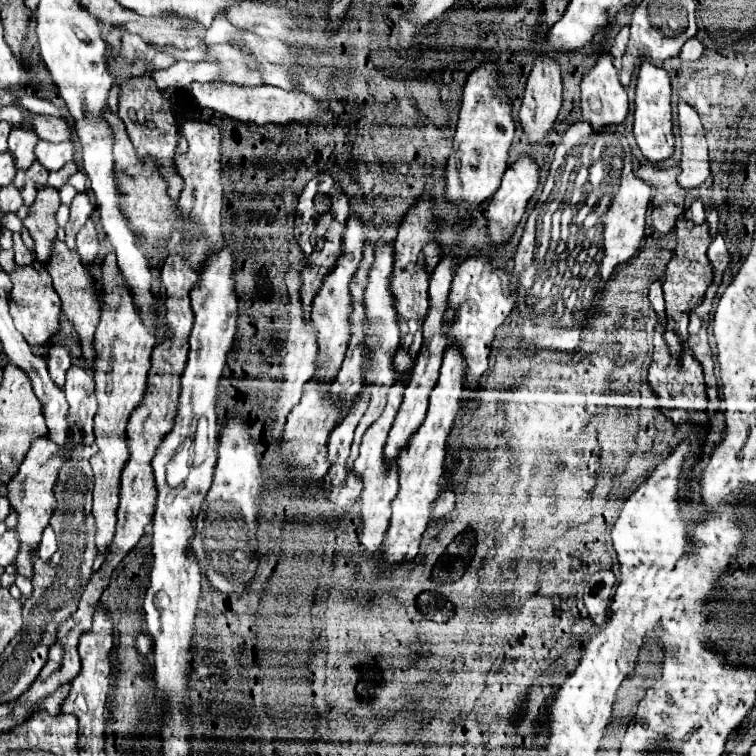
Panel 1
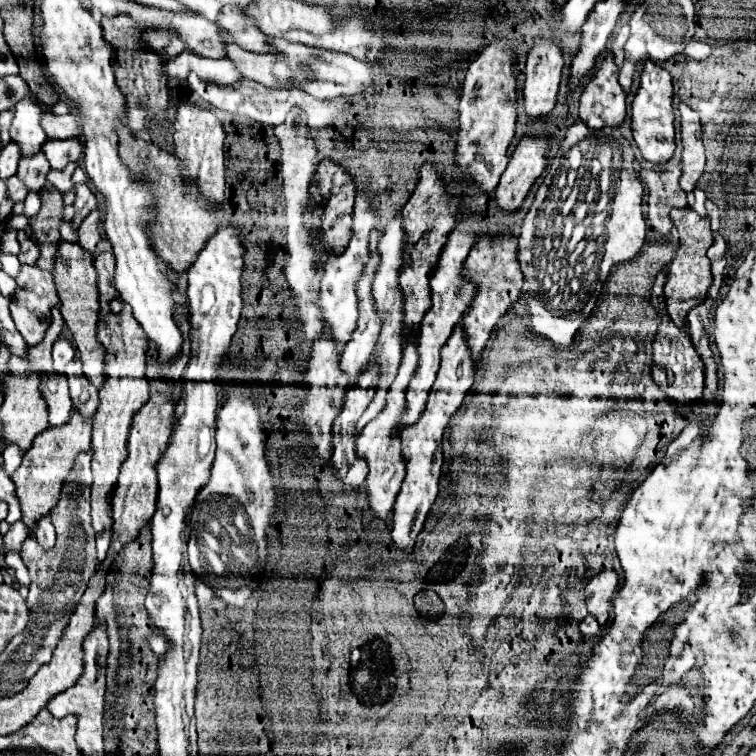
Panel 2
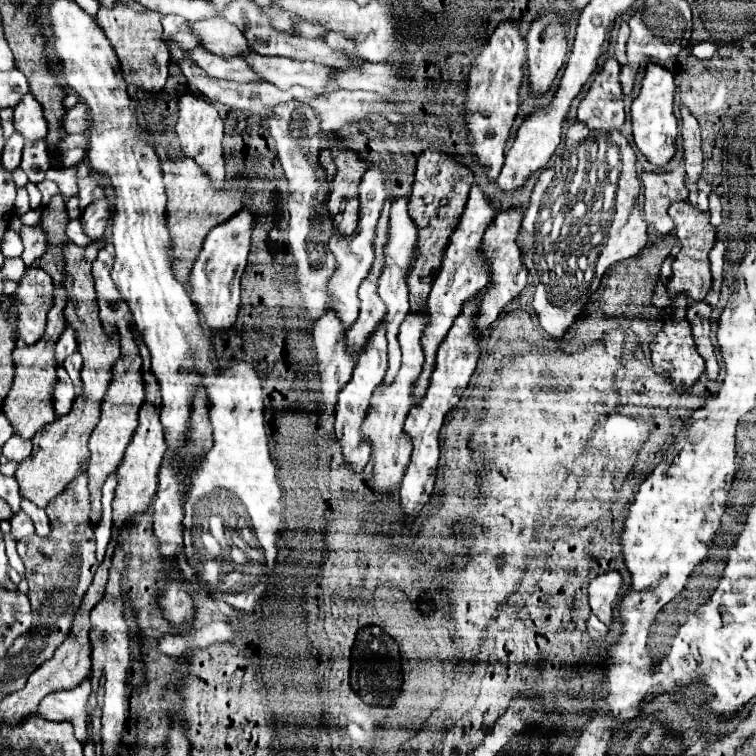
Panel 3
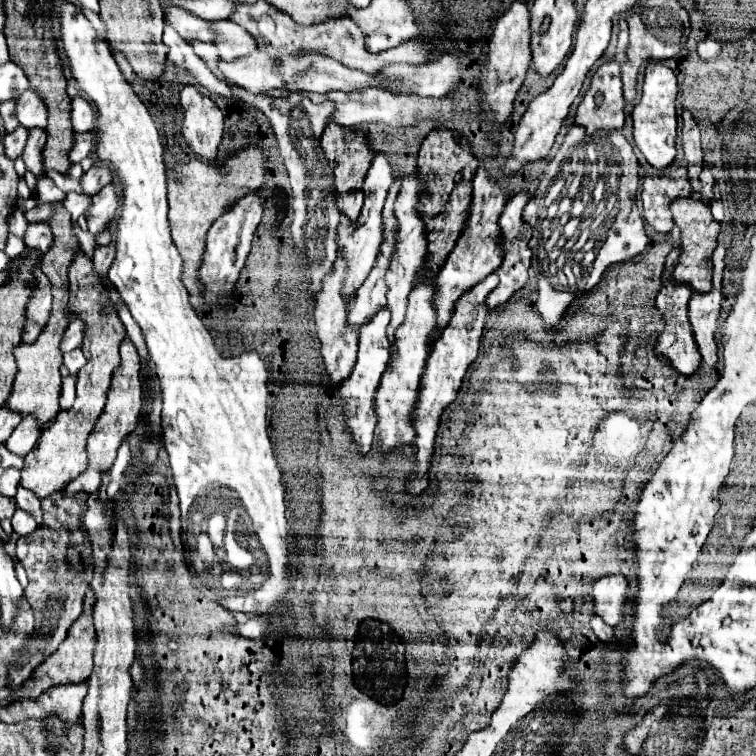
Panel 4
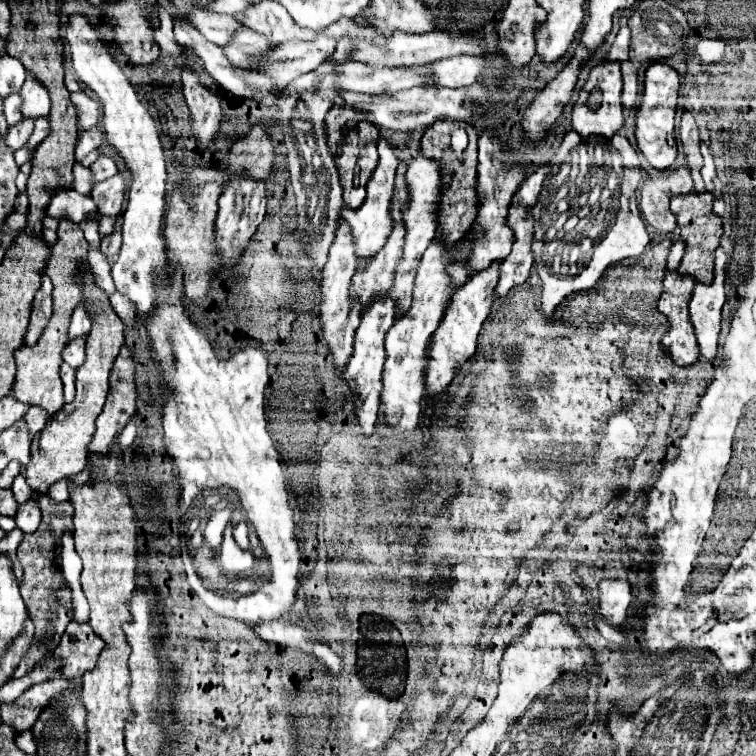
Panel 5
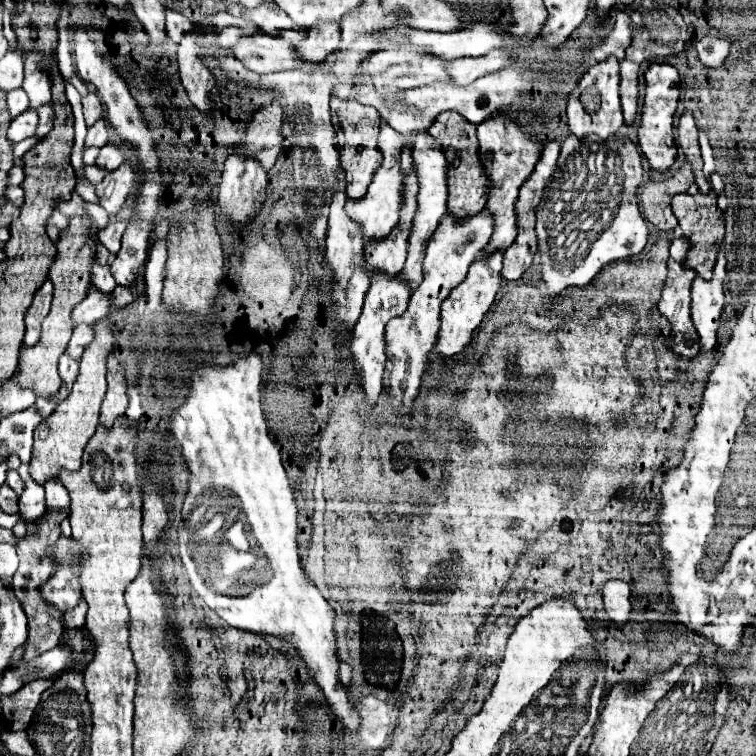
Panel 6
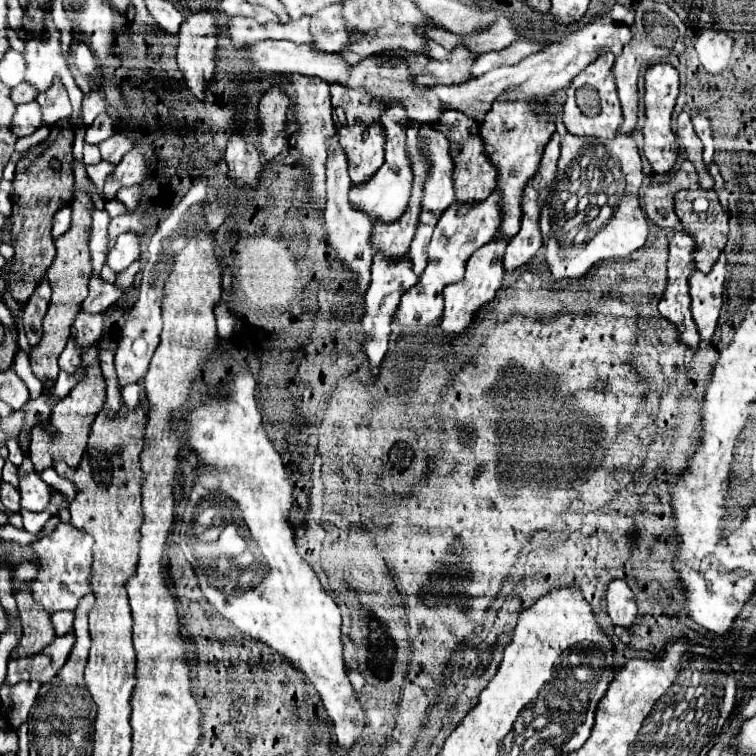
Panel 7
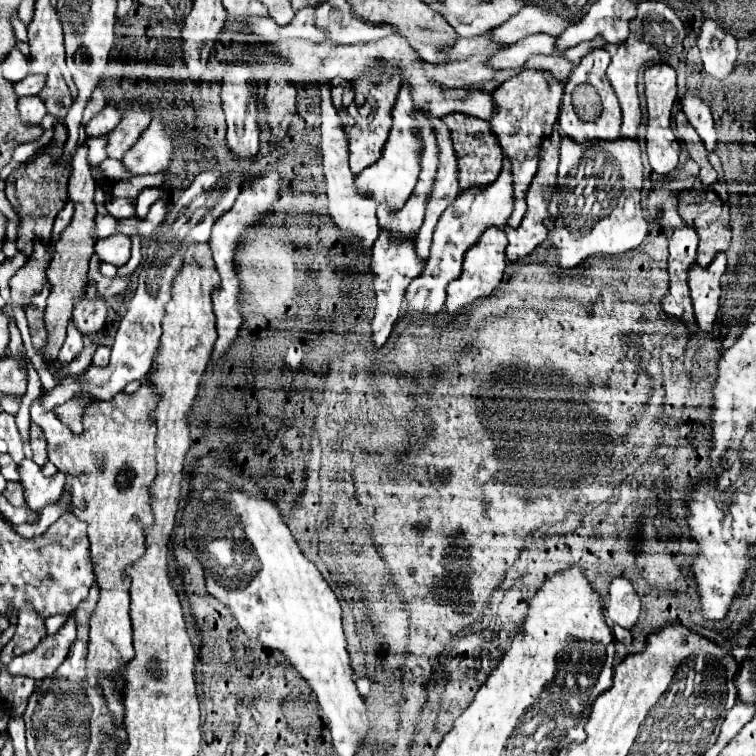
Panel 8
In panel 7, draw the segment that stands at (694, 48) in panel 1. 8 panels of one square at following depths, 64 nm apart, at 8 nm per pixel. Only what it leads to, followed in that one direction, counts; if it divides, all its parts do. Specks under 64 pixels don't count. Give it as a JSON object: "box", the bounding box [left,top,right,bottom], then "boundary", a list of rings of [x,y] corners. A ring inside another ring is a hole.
{"box":[696,30,734,74],"boundary":[[[702,30],[700,38],[696,40],[696,52],[700,56],[702,66],[710,74],[722,74],[732,58],[732,44],[734,38],[720,30]]]}

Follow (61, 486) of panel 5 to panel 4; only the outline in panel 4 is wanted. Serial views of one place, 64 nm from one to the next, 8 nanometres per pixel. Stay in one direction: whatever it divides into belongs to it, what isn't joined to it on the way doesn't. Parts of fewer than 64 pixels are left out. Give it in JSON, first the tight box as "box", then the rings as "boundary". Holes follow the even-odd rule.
{"box":[62,340,142,494],"boundary":[[[130,340],[122,342],[120,356],[122,356],[122,360],[120,360],[120,366],[114,370],[114,376],[112,376],[108,402],[106,402],[104,412],[98,418],[98,422],[96,422],[96,426],[94,426],[94,430],[90,432],[90,438],[88,438],[86,450],[88,450],[90,464],[88,464],[86,472],[82,472],[76,480],[68,482],[62,492],[92,492],[92,494],[96,494],[98,486],[100,486],[100,474],[112,466],[120,442],[126,436],[130,436],[138,426],[138,414],[140,414],[140,408],[142,408],[140,358],[138,358],[138,352],[136,352],[136,348],[134,348],[134,344]]]}

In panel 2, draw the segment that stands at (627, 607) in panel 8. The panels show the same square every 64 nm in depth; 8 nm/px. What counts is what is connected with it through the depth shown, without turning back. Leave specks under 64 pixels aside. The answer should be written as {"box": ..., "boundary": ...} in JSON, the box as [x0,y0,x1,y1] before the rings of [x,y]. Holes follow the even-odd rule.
{"box":[586,570,618,626],"boundary":[[[604,570],[588,580],[586,584],[586,604],[588,612],[596,616],[600,626],[606,626],[610,620],[610,608],[612,598],[618,592],[618,572],[616,570]]]}

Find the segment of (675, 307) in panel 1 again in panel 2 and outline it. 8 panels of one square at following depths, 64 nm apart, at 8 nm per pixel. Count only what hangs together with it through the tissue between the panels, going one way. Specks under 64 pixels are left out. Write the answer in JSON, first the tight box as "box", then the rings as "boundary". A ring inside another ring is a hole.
{"box":[664,208,714,328],"boundary":[[[672,208],[670,218],[678,230],[678,240],[680,248],[676,252],[676,258],[670,262],[668,268],[668,282],[664,286],[664,296],[666,296],[666,310],[670,320],[682,328],[686,314],[698,306],[704,298],[706,292],[712,284],[712,274],[710,274],[710,260],[706,256],[706,250],[712,246],[714,236],[710,230],[710,218],[708,216],[698,216],[692,208]]]}

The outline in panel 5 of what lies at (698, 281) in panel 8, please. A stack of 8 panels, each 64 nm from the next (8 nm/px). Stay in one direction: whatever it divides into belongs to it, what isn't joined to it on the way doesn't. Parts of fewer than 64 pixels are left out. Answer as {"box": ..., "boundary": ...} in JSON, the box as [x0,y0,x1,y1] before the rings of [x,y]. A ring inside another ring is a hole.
{"box":[690,260,726,360],"boundary":[[[726,260],[716,262],[712,284],[696,282],[694,294],[690,300],[690,320],[696,330],[700,354],[708,360],[716,358],[718,332],[720,332],[720,310],[722,310],[722,304],[726,302],[724,278],[726,278]]]}

